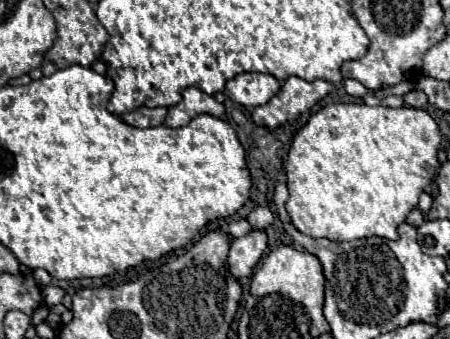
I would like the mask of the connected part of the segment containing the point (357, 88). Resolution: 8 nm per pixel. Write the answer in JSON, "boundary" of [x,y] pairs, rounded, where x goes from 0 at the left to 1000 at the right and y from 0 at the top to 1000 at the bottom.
{"boundary":[[[769,233],[764,239],[764,268],[782,286],[809,286],[813,280],[813,257],[800,245],[800,239],[787,239],[787,233]]]}

